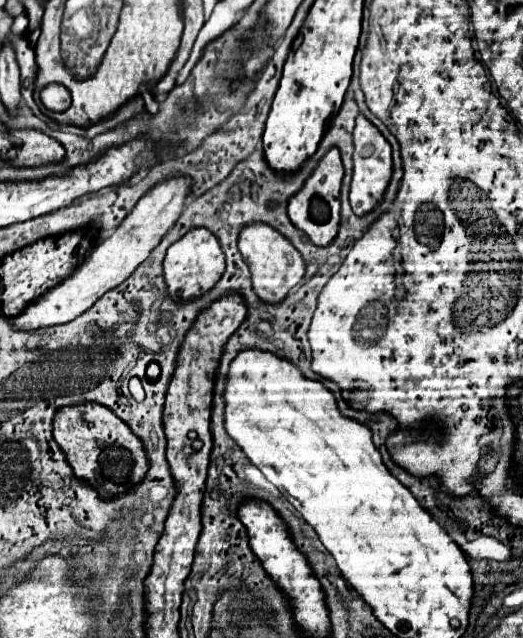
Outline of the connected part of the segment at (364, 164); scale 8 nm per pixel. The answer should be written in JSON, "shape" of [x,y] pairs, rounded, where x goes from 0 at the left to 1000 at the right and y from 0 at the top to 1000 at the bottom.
{"shape":[[[685,180],[677,202],[677,274],[669,290],[669,321],[673,331],[692,340],[723,324],[734,309],[734,299],[750,281],[750,234],[730,208],[696,183]]]}

